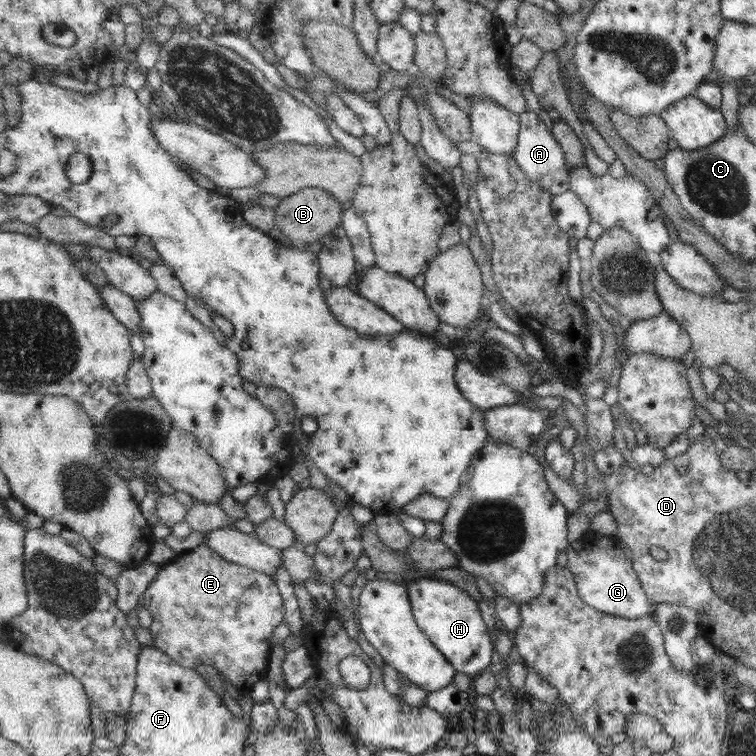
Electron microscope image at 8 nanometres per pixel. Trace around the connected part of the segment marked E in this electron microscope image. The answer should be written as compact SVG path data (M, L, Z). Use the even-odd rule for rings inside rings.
M201 545L191 551L186 551L176 557L170 562L163 564L160 568L159 574L149 584L146 594L141 598L142 607L151 612L153 616L153 625L149 628L151 636L153 636L154 644L158 650L164 651L175 662L185 666L185 668L195 670L195 666L203 664L215 668L225 679L227 679L239 693L247 693L251 690L251 686L259 680L265 679L269 666L269 656L271 656L271 649L274 646L275 628L284 622L284 601L279 591L275 577L258 570L253 570L248 566L243 566L235 562L229 562L228 559L223 558L217 551L214 551L209 545Z

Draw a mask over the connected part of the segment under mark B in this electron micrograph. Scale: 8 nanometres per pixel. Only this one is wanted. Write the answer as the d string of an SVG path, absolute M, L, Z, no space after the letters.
M319 188L301 189L291 196L281 199L275 208L277 228L303 247L316 247L323 236L331 234L342 224L344 204L329 191Z

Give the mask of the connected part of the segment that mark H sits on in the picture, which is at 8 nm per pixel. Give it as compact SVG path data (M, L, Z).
M434 576L414 578L407 588L418 626L449 660L456 672L471 677L489 670L493 658L493 642L488 636L488 626L479 602L459 586Z

